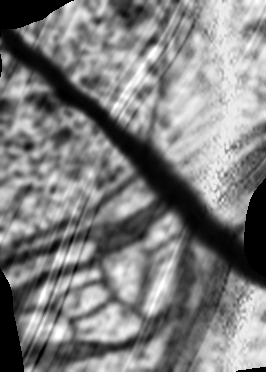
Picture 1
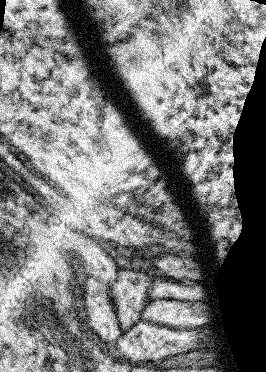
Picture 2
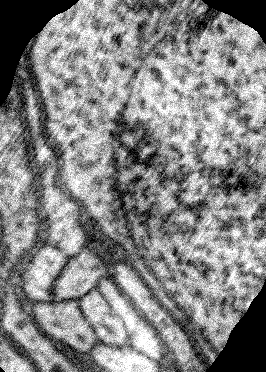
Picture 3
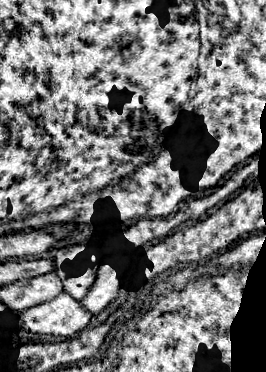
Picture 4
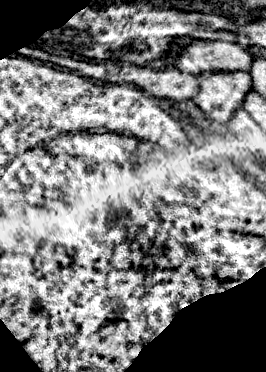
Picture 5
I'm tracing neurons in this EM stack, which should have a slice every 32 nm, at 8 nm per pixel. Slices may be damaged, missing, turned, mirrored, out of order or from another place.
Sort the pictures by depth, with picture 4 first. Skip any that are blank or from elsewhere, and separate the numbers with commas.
4, 3, 1, 2, 5

